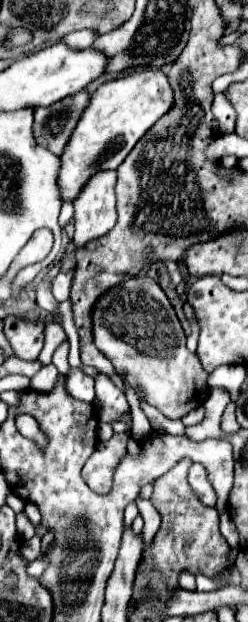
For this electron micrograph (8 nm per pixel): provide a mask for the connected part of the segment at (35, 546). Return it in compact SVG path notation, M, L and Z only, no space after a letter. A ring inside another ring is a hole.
M34 536L32 540L24 542L24 544L20 546L20 554L22 554L26 560L36 560L36 558L40 556L40 538Z

